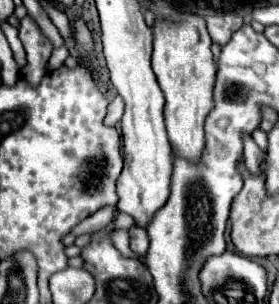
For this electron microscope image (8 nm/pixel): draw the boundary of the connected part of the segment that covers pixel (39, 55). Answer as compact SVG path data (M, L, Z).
M28 16L20 22L20 40L24 44L26 58L28 58L26 66L20 70L20 76L30 86L36 86L40 84L40 78L46 74L46 64L52 54L52 44L34 24L34 20Z

